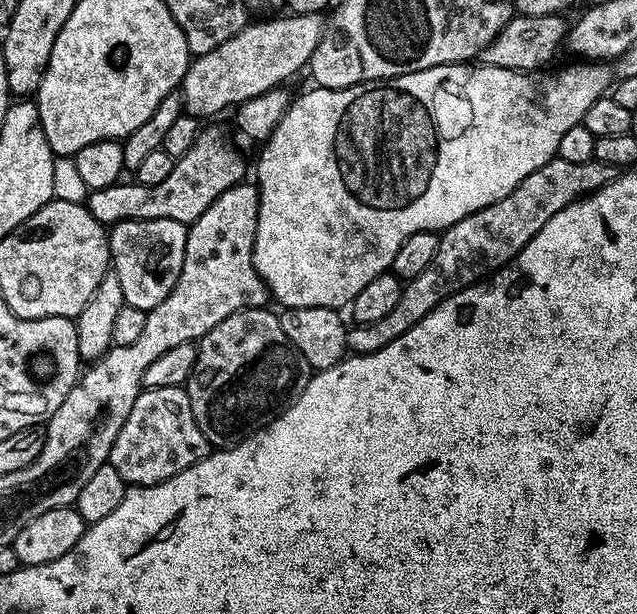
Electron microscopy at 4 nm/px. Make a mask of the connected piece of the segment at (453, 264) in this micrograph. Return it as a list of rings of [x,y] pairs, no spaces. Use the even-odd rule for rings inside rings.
[[[558,157],[550,159],[541,165],[541,169],[529,173],[529,177],[525,177],[525,181],[521,181],[513,193],[501,197],[501,201],[493,201],[493,205],[457,221],[442,232],[439,235],[437,257],[429,261],[429,269],[425,269],[425,273],[416,279],[406,280],[401,301],[397,301],[397,309],[381,317],[381,321],[355,325],[348,330],[348,352],[368,355],[385,349],[389,341],[397,341],[397,337],[409,333],[409,329],[425,318],[432,307],[480,279],[486,279],[500,267],[507,266],[521,253],[521,249],[525,249],[525,245],[529,245],[529,241],[533,241],[533,237],[537,237],[537,233],[541,233],[549,217],[557,217],[561,209],[601,190],[619,178],[620,174],[620,168],[605,165],[595,158],[584,163],[565,161]]]

